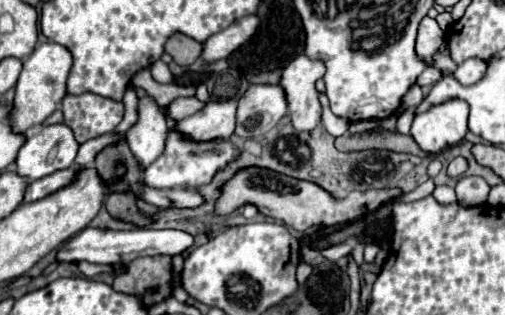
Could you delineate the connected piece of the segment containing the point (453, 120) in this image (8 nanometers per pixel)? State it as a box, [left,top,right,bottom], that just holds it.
[410,98,468,154]

